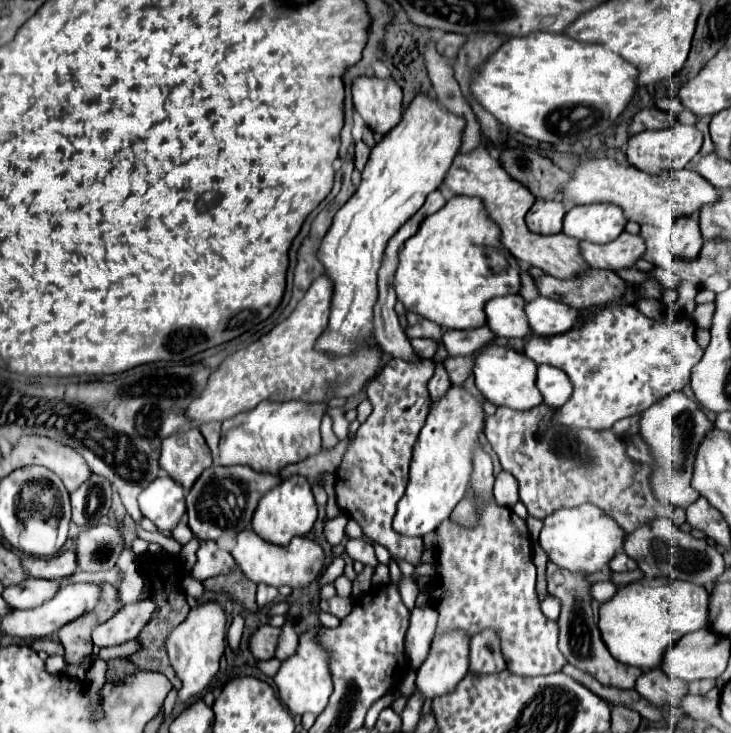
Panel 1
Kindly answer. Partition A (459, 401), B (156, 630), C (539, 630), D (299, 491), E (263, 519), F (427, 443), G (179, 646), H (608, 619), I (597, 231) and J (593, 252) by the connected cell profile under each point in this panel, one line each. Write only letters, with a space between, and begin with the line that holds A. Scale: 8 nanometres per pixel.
A F
B
C
D E
G
H
I
J

